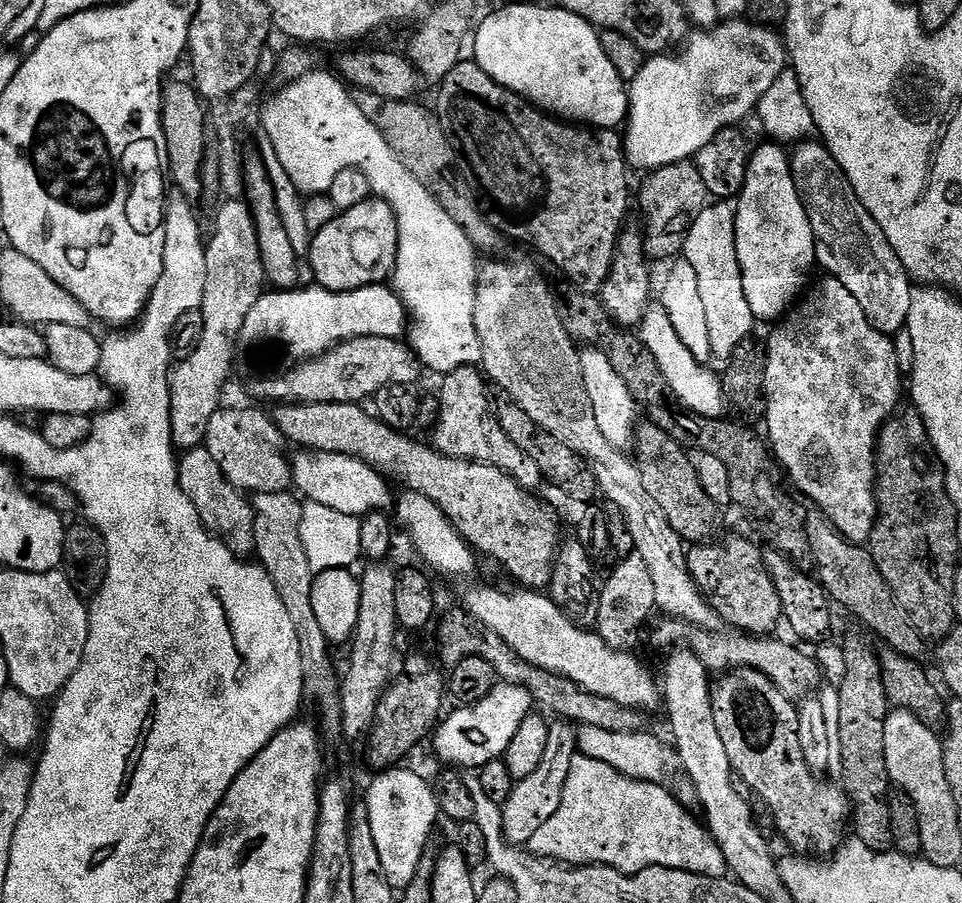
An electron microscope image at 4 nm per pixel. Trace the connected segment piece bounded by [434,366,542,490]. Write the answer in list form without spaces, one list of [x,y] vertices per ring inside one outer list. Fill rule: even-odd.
[[[479,367],[459,368],[447,377],[448,393],[443,393],[440,423],[434,429],[434,446],[442,454],[459,460],[473,460],[479,464],[493,464],[498,470],[513,476],[523,488],[539,489],[542,477],[538,462],[530,458],[502,430],[496,416],[493,397],[488,397],[489,385],[486,376]],[[485,384],[485,385],[484,385]],[[488,387],[488,388],[487,388]]]

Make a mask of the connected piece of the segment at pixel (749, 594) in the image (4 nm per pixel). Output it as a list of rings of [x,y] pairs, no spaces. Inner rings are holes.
[[[732,536],[721,544],[717,542],[696,542],[687,549],[688,569],[694,578],[694,582],[704,593],[708,605],[715,610],[725,625],[733,624],[733,629],[741,633],[757,638],[768,638],[773,635],[776,627],[781,627],[784,611],[782,610],[782,598],[778,598],[778,590],[770,578],[768,568],[764,565],[764,552],[756,544],[743,540],[740,536]]]

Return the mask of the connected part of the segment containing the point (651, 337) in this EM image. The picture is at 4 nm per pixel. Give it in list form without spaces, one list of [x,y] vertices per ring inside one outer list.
[[[651,307],[639,325],[638,334],[658,362],[659,369],[662,370],[666,382],[669,382],[670,388],[674,390],[677,401],[684,405],[689,413],[716,419],[721,419],[725,415],[724,410],[727,410],[728,403],[721,377],[710,371],[707,365],[696,360],[692,352],[682,344],[664,308]]]

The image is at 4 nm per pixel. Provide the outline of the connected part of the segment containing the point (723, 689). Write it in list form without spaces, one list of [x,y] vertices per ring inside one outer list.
[[[733,668],[723,678],[715,681],[712,690],[712,705],[714,706],[714,722],[718,726],[718,734],[722,738],[722,742],[726,745],[726,754],[732,763],[733,773],[742,781],[745,789],[753,788],[758,795],[764,799],[766,807],[772,811],[772,820],[776,823],[776,828],[780,831],[780,836],[789,844],[791,851],[796,854],[811,854],[816,858],[828,858],[832,853],[844,843],[846,833],[850,828],[850,805],[848,802],[848,794],[844,791],[839,783],[827,784],[824,778],[813,772],[812,768],[806,762],[805,755],[802,754],[802,742],[798,742],[798,718],[800,717],[797,705],[786,694],[782,694],[782,690],[778,690],[778,686],[774,686],[774,682],[770,678],[766,678],[766,674],[762,674],[753,668]]]

